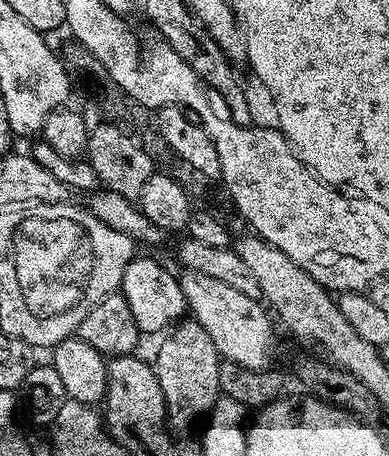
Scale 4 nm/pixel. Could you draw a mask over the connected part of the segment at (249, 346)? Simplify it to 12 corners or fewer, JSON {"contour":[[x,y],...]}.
{"contour":[[185,268],[186,309],[222,361],[270,367],[274,324],[247,294]]}

